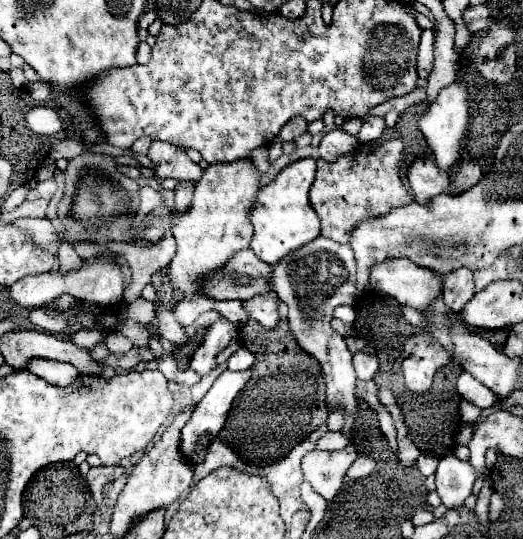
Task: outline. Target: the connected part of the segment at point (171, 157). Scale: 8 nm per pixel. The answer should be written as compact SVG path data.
M152 142L148 150L148 158L154 164L154 176L158 178L198 182L202 176L202 168L194 164L180 146L168 142Z

